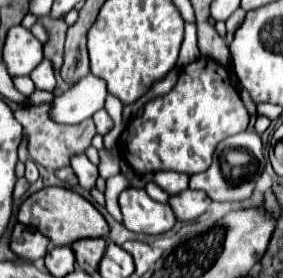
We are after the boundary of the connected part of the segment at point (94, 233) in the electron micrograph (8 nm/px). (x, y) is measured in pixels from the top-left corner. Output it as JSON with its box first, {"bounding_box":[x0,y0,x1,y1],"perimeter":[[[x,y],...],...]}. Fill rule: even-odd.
{"bounding_box":[16,188,108,246],"perimeter":[[[42,188],[34,192],[22,202],[16,220],[24,226],[34,226],[40,230],[52,246],[70,246],[80,238],[100,238],[108,234],[108,224],[102,214],[88,200],[68,188]]]}

